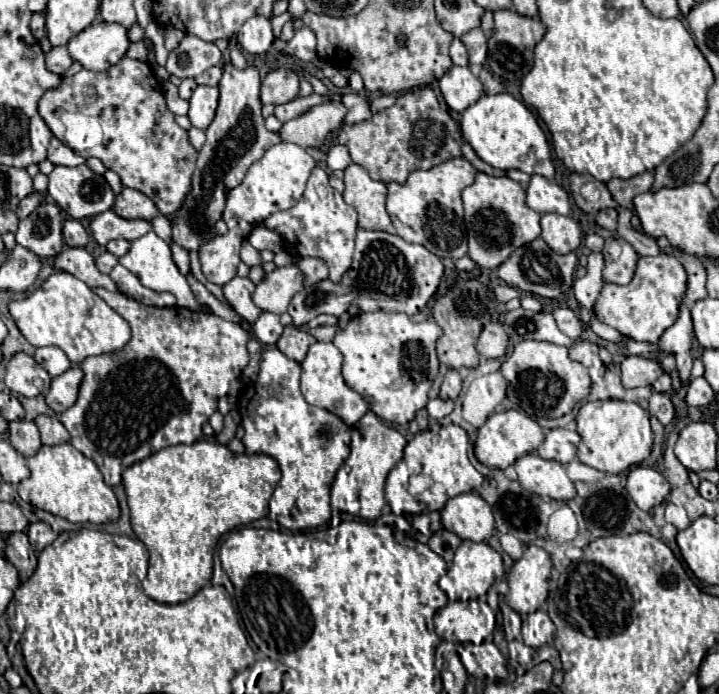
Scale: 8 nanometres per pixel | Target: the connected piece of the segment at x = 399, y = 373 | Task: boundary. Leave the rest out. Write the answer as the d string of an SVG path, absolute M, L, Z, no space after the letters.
M362 313L334 337L344 355L344 381L362 395L370 411L382 421L406 425L428 401L428 391L438 375L436 339L442 335L436 321L412 323L404 313Z

